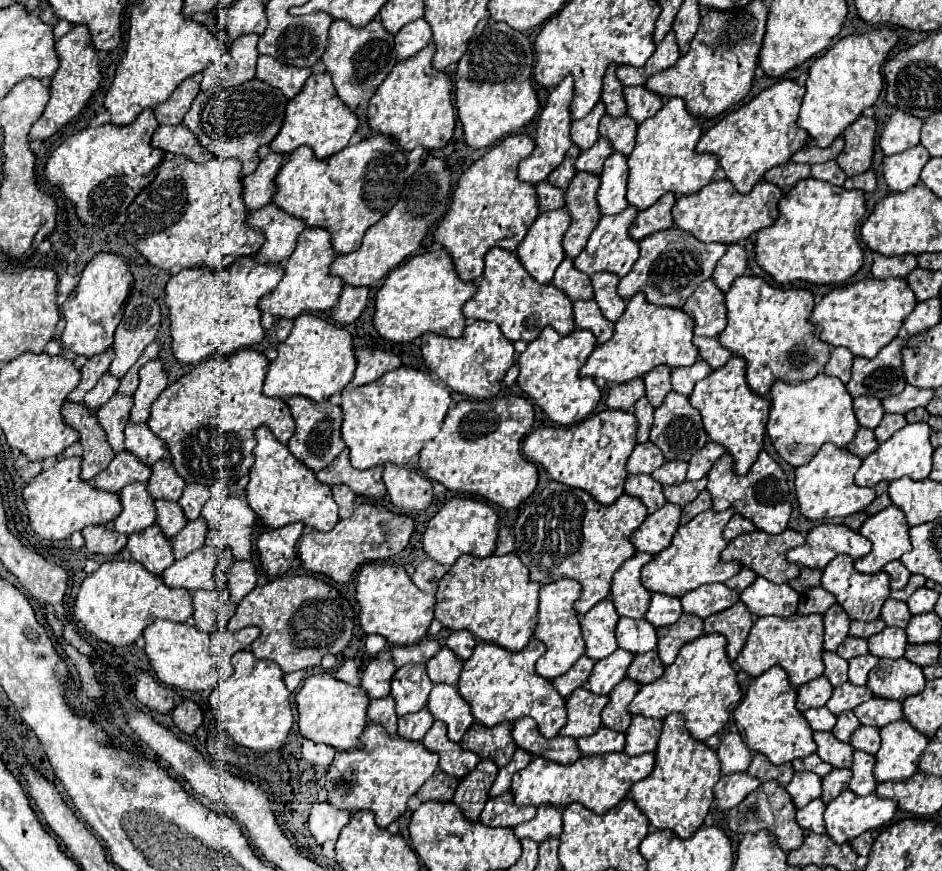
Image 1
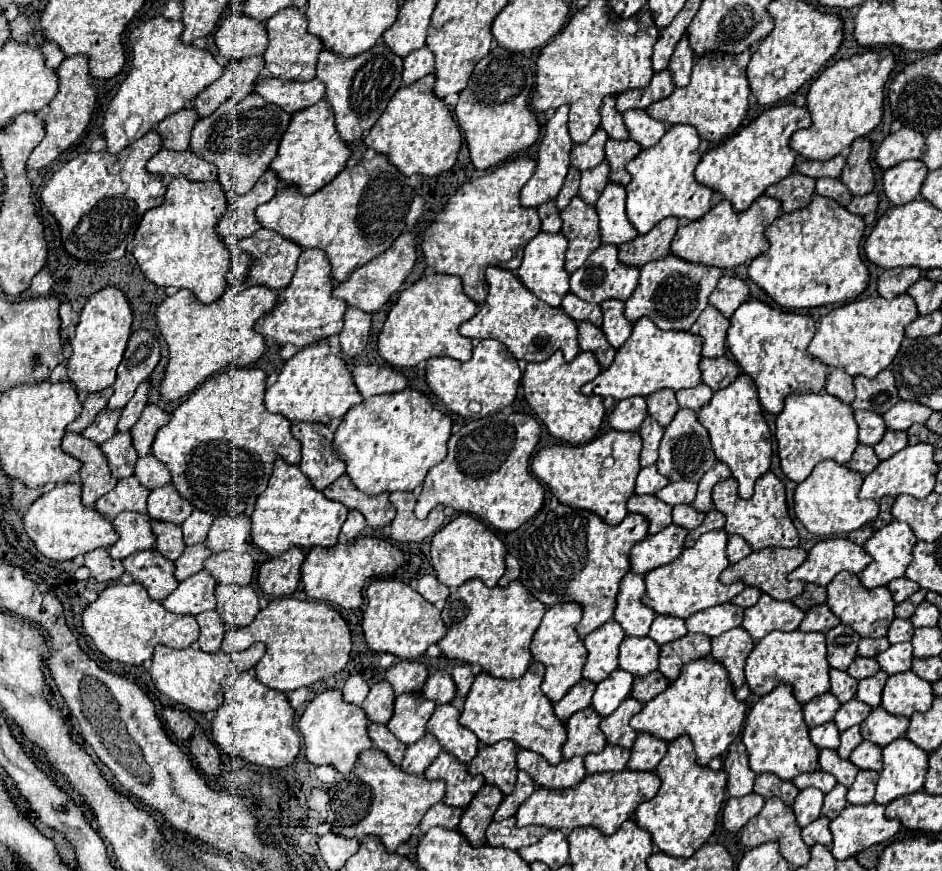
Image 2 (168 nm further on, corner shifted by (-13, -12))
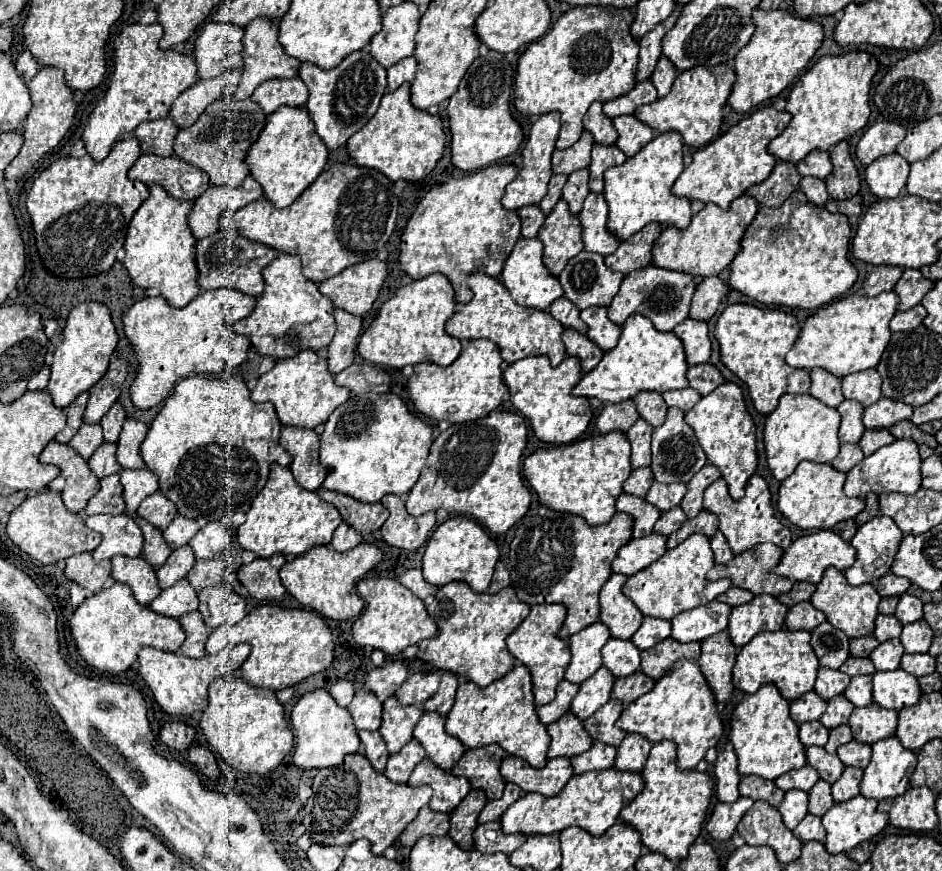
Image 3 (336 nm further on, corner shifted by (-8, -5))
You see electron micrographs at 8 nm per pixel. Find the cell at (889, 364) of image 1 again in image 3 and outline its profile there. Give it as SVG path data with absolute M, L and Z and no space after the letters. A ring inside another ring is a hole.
M866 369L842 379L842 393L846 399L856 399L864 407L870 407L882 397L882 377L876 369Z

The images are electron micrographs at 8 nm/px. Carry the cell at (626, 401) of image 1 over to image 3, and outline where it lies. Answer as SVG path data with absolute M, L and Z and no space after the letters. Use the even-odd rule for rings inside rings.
M632 399L620 401L620 403L610 403L606 405L598 419L596 419L596 427L600 429L600 433L610 433L610 431L628 431L638 419L638 411Z

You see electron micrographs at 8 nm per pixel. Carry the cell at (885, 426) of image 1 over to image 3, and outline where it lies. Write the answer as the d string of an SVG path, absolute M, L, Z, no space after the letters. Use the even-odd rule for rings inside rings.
M866 429L858 445L862 447L864 455L872 455L876 449L880 449L892 441L894 441L894 435L888 429Z

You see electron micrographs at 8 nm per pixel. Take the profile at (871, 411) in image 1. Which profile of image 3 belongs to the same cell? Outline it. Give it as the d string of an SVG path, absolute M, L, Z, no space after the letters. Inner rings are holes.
M842 401L838 407L838 413L842 415L842 425L840 425L840 441L842 443L858 443L866 427L862 425L862 413L864 407L858 405L858 401Z

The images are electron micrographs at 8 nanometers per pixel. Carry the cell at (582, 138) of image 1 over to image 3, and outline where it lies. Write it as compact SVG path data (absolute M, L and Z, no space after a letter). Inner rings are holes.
M582 133L582 137L570 149L556 149L552 155L554 173L570 175L576 169L584 169L590 165L590 151L594 145L594 137L590 133Z

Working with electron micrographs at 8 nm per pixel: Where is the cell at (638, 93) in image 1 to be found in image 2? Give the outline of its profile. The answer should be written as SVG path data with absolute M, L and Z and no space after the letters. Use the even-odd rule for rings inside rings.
M631 110L623 114L625 128L629 130L629 138L635 140L643 150L655 146L663 134L665 134L665 124L659 124L657 120L651 120L645 110Z

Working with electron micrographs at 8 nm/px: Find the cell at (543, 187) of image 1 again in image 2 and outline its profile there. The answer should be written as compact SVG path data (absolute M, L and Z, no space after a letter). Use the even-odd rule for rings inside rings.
M553 200L547 202L547 204L541 204L537 208L537 214L539 214L539 220L541 220L541 230L543 232L559 232L559 210L555 208Z

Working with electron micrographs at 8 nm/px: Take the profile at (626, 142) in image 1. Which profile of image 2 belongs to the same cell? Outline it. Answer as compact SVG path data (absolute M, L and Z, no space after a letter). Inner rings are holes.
M607 140L605 144L605 160L609 164L609 182L615 182L615 184L621 184L625 186L627 180L631 180L627 176L627 170L625 166L639 154L639 144L635 144L633 140L623 140L623 142L615 142L615 140Z

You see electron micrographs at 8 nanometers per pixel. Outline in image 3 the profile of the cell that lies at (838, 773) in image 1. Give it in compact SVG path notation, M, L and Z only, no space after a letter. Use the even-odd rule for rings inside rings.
M818 781L818 783L808 791L808 797L810 797L808 813L818 815L818 817L822 817L822 815L834 805L832 785L830 785L828 781Z

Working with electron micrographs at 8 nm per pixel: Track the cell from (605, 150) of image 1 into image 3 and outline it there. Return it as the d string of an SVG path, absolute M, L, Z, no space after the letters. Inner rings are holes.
M588 169L574 171L574 173L568 177L568 183L566 183L564 189L562 189L562 197L568 201L572 213L578 213L578 211L582 209L582 201L584 201L586 195L590 193L590 189L588 189L588 179L590 179L590 171L588 171Z

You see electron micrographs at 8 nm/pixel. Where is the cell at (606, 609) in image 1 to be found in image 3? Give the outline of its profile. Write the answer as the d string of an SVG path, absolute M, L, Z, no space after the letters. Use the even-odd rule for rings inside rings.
M600 621L588 625L586 629L570 637L572 661L566 669L566 679L572 683L582 683L592 677L602 667L600 649L610 639L610 631Z

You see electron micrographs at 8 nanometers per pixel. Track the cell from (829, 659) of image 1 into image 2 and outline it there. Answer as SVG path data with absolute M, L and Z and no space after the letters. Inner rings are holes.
M831 670L829 672L829 682L831 682L831 694L835 694L835 698L839 702L851 700L857 692L857 680L851 678L847 672Z

